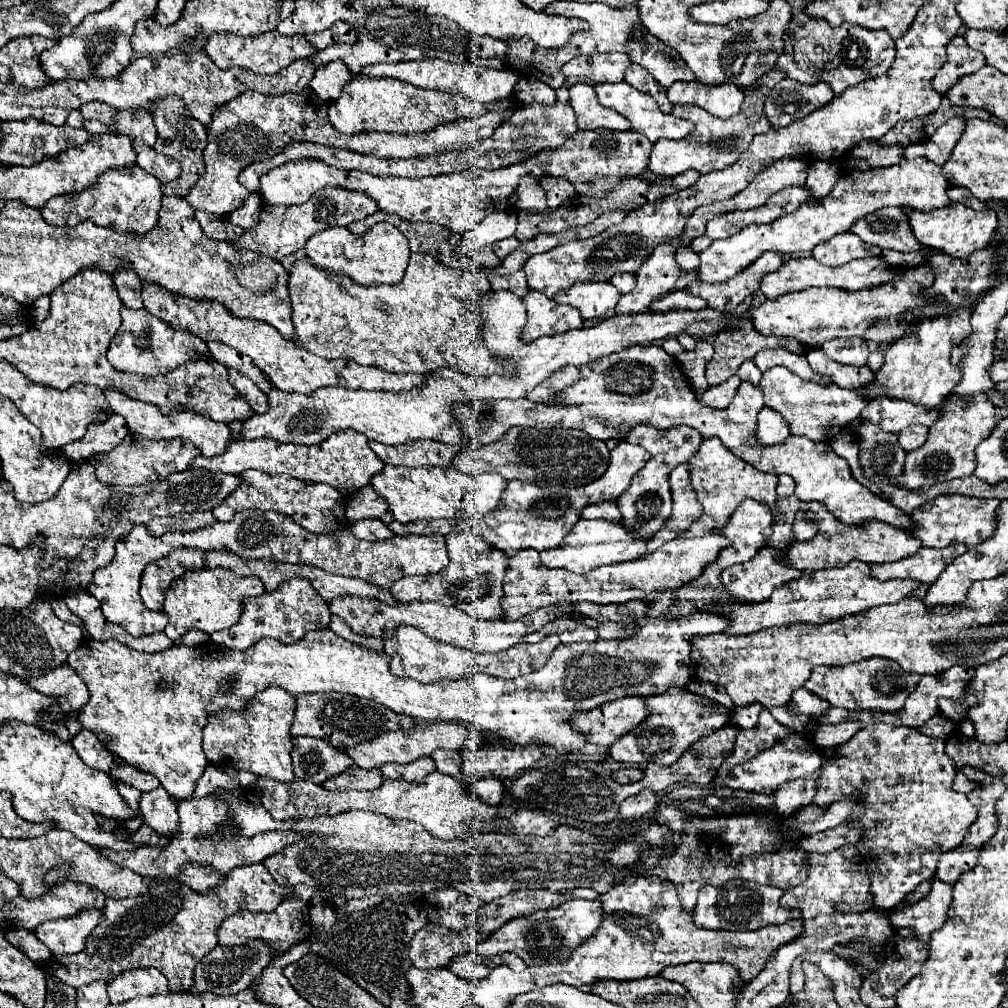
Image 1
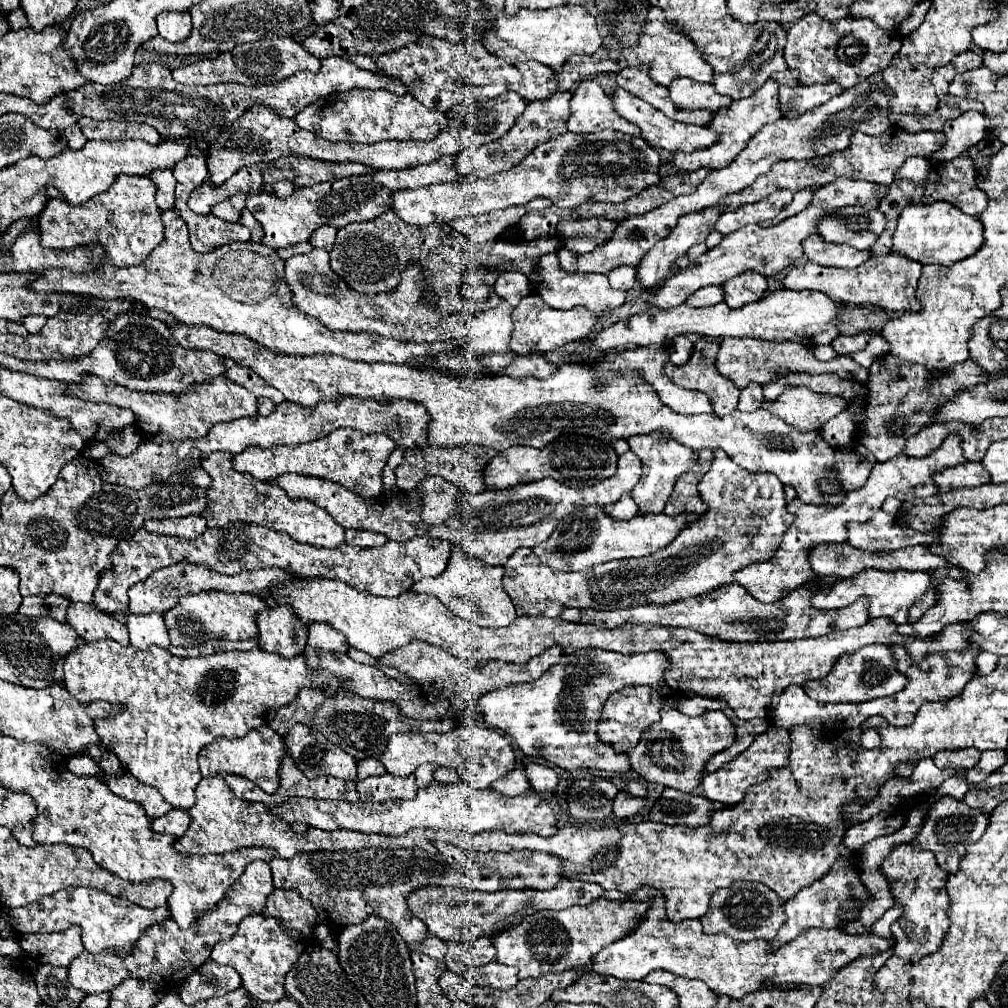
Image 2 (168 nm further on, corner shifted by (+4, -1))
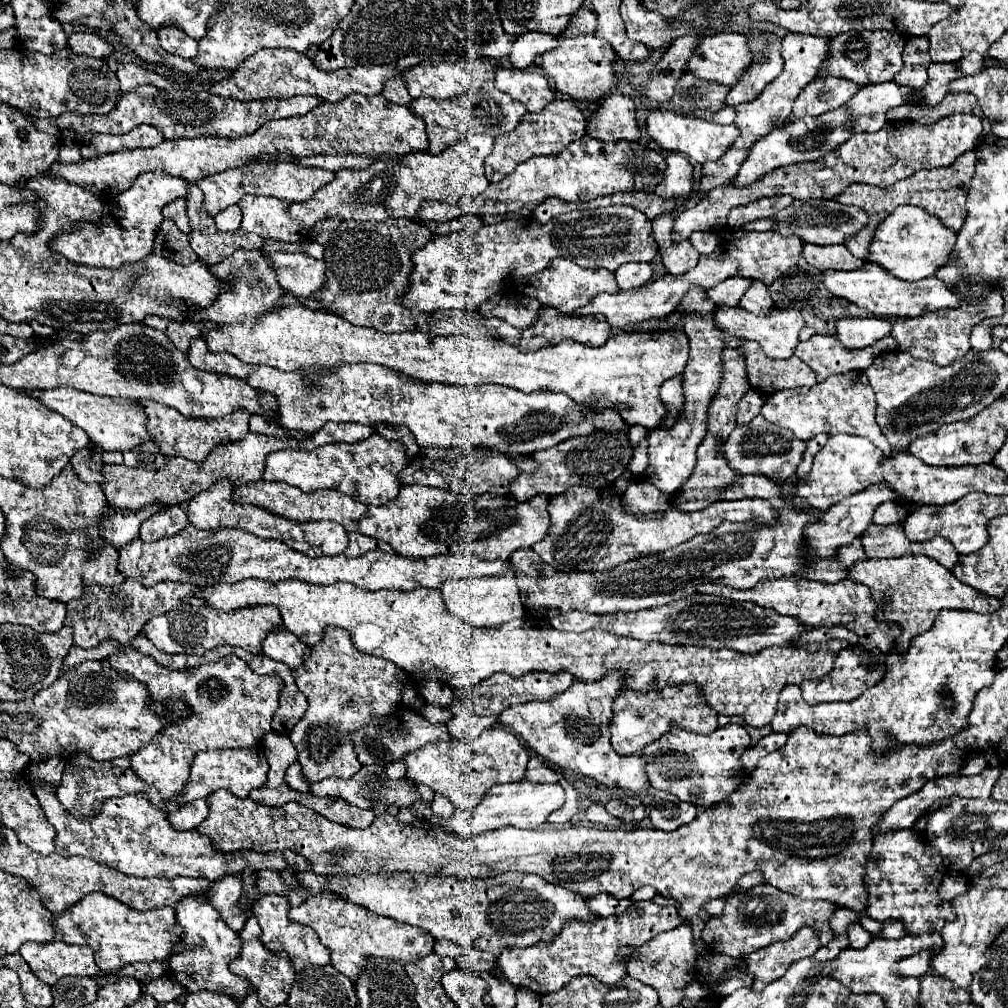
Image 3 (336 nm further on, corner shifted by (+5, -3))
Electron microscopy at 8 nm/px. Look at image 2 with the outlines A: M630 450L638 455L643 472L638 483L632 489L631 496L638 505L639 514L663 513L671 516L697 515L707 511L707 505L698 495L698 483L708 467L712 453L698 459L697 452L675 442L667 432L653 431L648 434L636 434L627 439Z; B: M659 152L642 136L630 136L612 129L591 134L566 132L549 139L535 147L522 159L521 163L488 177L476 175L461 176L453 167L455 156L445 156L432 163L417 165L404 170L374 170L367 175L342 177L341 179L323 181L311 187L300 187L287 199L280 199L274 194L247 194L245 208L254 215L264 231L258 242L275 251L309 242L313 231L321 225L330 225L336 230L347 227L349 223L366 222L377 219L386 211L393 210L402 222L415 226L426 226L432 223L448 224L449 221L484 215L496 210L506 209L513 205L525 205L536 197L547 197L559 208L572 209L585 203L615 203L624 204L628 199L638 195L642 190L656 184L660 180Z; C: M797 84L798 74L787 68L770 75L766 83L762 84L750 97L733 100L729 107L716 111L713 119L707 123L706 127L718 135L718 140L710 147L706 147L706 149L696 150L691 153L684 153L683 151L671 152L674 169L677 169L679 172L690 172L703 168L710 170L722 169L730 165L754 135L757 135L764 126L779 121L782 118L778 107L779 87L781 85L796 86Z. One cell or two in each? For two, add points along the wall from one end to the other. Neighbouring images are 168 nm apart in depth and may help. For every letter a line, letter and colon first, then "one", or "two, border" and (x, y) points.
A: two, border (697, 458), (691, 467), (673, 484), (673, 489), (663, 511)
B: two, border (461, 177), (453, 181), (436, 182), (426, 186), (395, 190), (390, 196), (391, 209)
C: one

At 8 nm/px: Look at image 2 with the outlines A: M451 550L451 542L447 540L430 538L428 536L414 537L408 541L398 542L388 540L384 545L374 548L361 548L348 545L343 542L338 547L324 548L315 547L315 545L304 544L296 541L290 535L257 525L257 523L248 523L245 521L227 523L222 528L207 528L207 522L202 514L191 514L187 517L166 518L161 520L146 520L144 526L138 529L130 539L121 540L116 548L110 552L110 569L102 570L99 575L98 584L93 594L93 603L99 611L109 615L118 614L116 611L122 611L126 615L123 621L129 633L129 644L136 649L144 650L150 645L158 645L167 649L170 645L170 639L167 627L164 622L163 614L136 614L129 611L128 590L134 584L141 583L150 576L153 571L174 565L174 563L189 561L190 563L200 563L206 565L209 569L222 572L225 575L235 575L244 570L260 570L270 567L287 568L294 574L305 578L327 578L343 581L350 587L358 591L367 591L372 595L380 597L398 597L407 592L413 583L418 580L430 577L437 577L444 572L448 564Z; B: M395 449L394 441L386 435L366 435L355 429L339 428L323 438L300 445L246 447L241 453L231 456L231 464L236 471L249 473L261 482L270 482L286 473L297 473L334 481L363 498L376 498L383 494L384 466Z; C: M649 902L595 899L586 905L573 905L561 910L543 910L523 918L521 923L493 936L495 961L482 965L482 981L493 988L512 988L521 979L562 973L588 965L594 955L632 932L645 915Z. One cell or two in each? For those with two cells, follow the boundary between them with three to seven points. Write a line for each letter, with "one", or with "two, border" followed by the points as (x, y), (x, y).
A: two, border (206, 527), (200, 534), (192, 538), (157, 534), (143, 528)
B: one
C: two, border (495, 960), (514, 966), (518, 971), (517, 977), (519, 979)

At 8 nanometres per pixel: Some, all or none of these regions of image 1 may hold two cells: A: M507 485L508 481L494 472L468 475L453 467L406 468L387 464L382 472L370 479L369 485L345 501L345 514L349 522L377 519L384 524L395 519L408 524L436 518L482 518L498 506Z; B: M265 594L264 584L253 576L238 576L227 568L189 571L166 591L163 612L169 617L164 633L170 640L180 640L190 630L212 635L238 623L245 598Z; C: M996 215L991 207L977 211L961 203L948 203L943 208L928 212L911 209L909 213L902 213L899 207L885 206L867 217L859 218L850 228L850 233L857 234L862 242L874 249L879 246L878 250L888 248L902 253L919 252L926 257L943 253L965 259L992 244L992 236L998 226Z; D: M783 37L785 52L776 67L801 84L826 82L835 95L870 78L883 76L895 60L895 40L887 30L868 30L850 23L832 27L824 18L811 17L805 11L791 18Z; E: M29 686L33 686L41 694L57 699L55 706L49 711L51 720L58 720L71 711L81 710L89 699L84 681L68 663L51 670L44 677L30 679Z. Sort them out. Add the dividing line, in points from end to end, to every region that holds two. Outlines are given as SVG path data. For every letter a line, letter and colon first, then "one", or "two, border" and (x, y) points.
A: two, border (369, 485), (387, 502), (389, 510), (395, 518)
B: one
C: two, border (907, 213), (913, 236), (924, 246), (938, 253)
D: one
E: one

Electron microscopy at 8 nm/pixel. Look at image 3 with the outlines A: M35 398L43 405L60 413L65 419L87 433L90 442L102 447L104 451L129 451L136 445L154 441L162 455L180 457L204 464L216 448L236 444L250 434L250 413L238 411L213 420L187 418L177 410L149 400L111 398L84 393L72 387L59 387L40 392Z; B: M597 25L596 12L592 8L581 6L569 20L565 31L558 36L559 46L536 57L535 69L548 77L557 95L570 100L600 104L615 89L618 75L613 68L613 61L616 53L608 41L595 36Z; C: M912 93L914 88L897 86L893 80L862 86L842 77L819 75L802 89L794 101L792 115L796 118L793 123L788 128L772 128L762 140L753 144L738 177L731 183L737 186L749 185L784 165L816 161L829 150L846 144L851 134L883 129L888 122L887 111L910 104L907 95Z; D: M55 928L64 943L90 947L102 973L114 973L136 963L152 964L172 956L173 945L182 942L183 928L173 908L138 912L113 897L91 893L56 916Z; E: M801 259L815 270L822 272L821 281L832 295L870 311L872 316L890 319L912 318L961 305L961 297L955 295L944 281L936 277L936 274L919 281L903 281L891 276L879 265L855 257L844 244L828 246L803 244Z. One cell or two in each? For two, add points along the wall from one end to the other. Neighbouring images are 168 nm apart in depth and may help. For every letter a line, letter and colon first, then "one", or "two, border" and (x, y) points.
A: two, border (140, 400), (147, 415), (146, 425), (152, 439)
B: one
C: two, border (862, 86), (839, 107), (828, 110), (818, 116), (806, 115), (796, 118)
D: one
E: two, border (866, 262), (856, 269), (828, 269), (822, 272)

